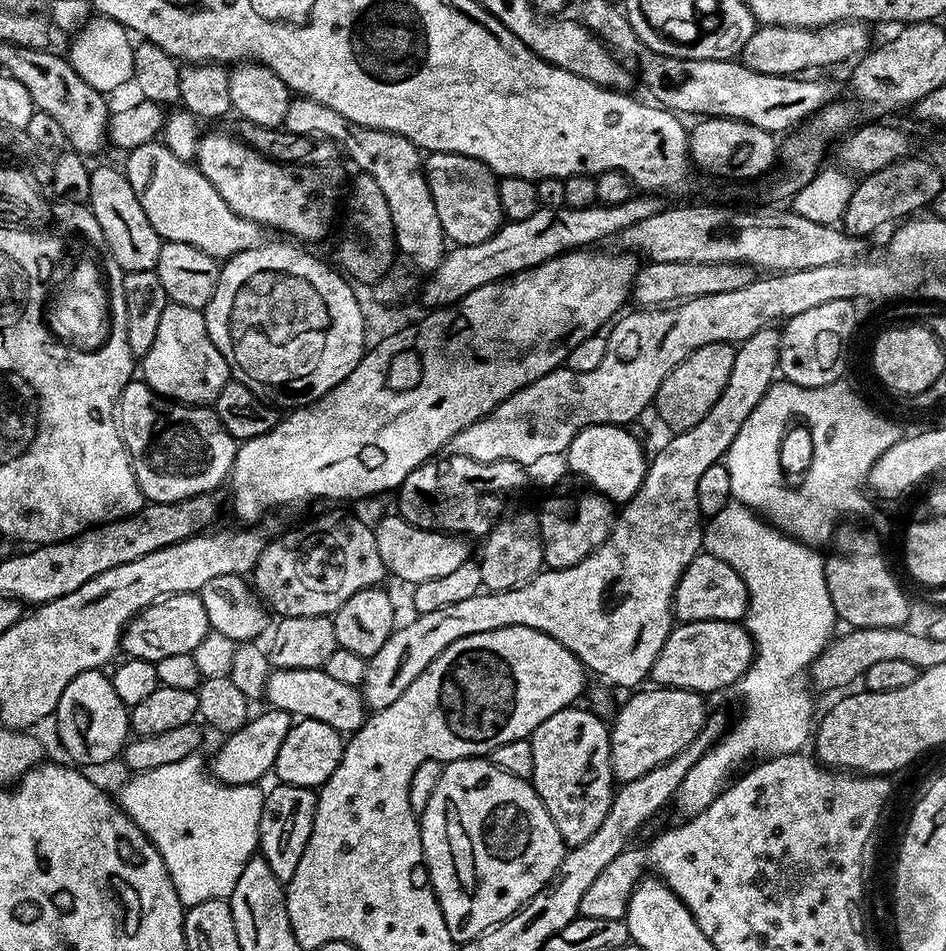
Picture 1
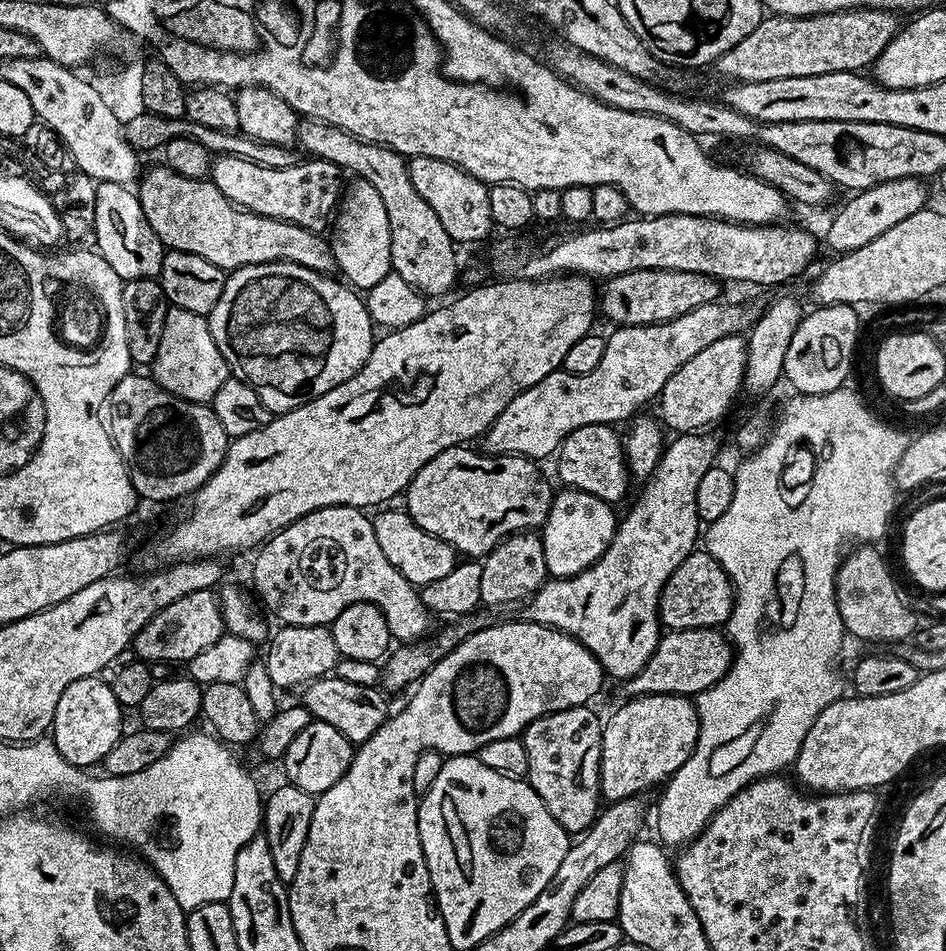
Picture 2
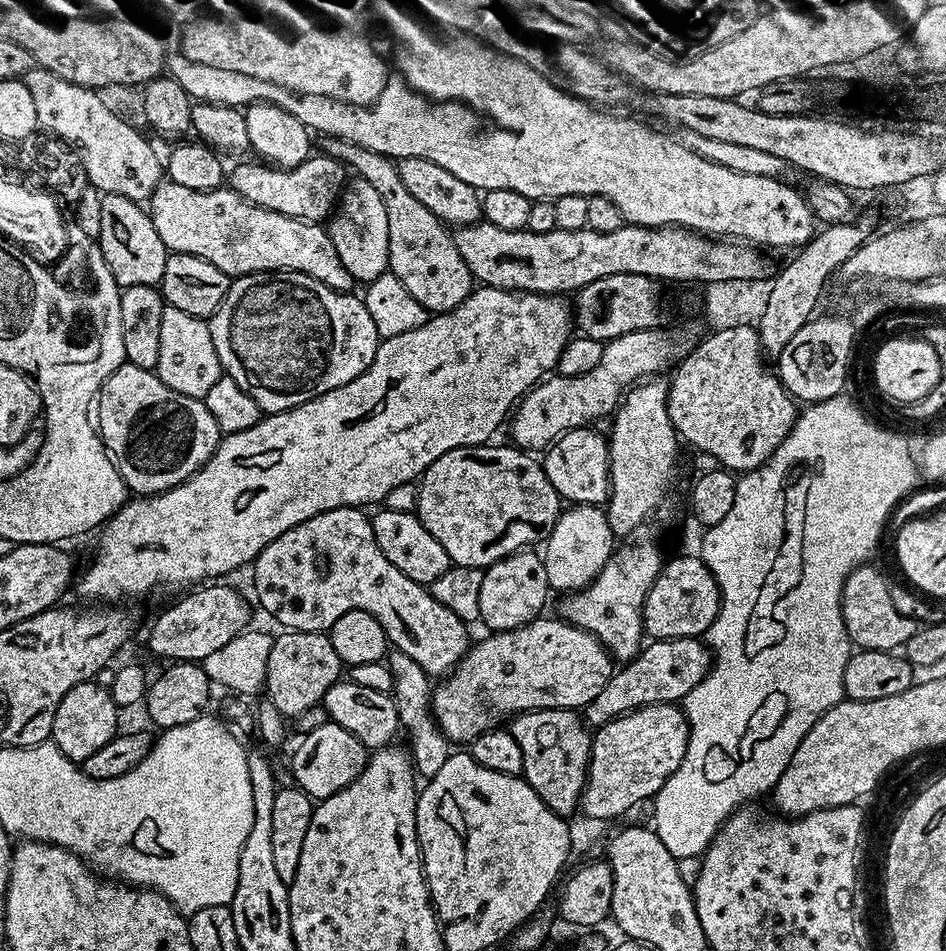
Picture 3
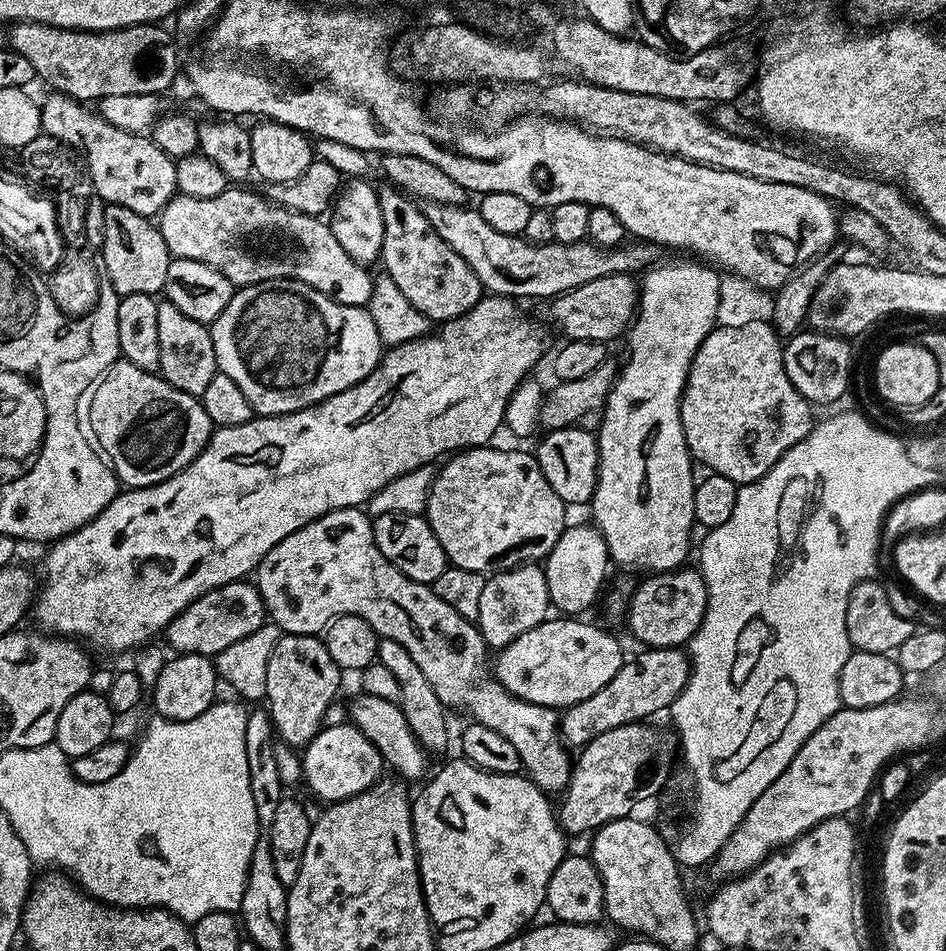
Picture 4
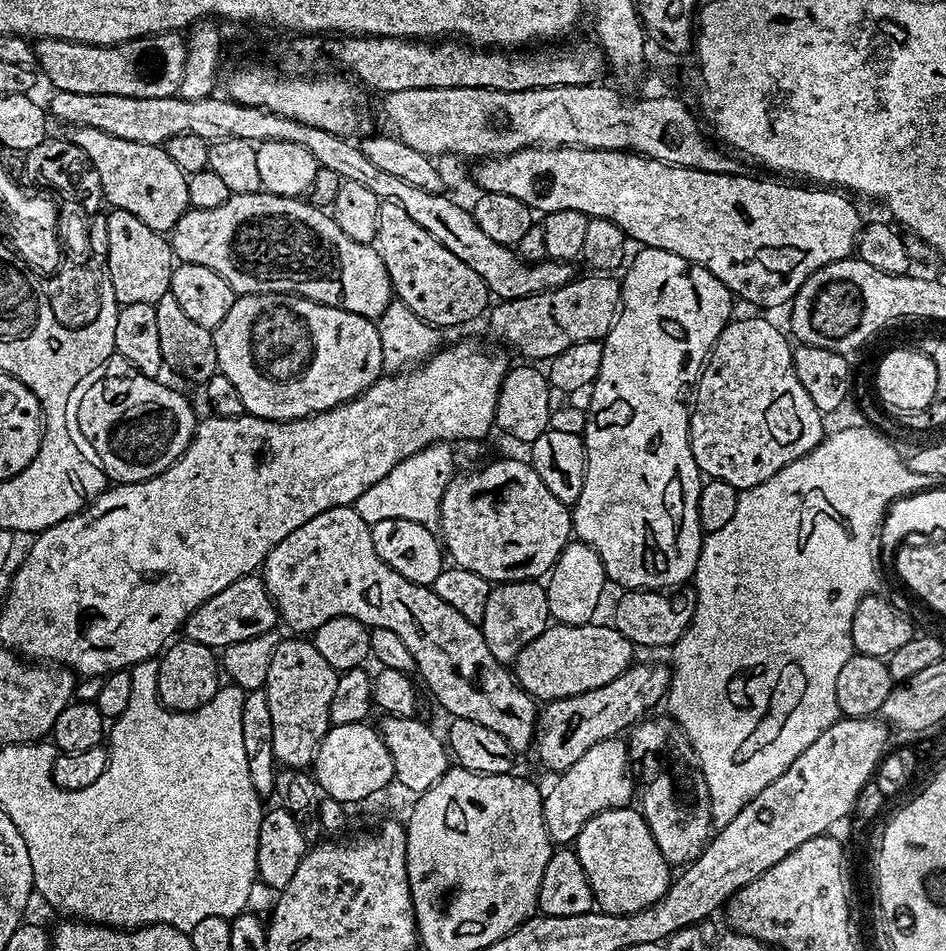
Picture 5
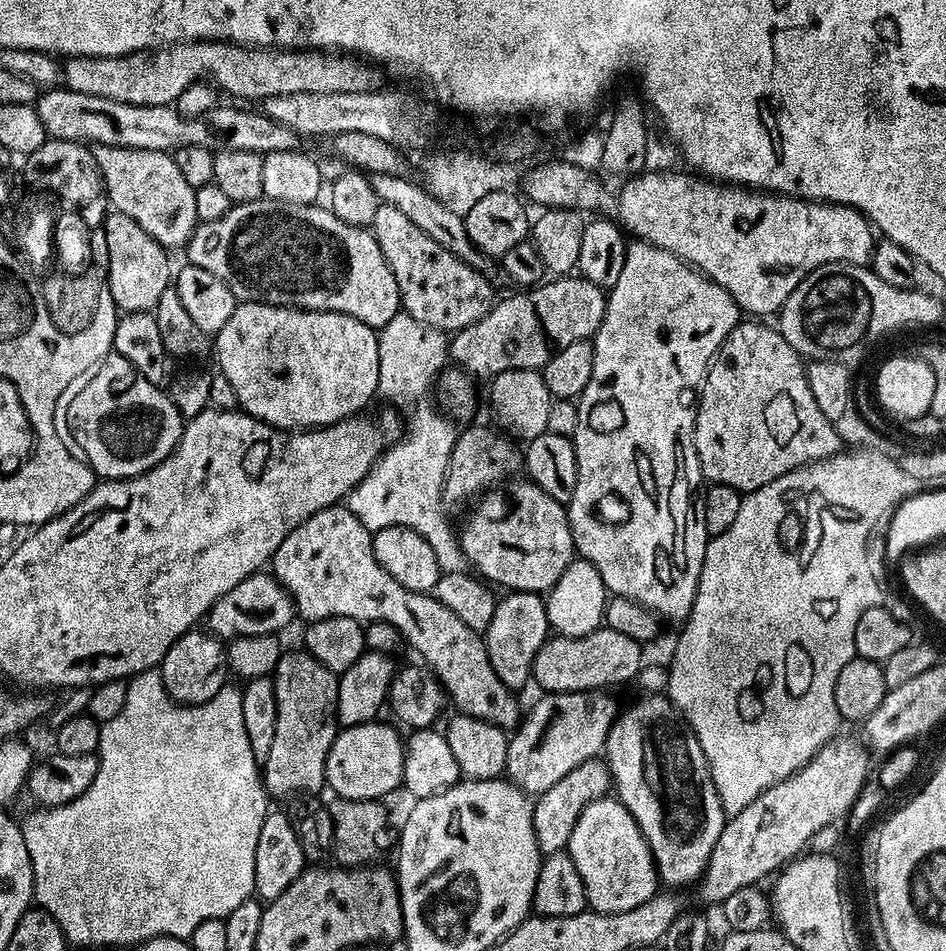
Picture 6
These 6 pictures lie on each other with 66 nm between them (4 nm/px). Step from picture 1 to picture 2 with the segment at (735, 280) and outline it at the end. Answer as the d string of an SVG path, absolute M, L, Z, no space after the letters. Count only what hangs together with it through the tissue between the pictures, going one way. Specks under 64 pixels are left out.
M634 270L623 272L621 276L613 276L607 281L604 297L599 297L598 304L604 307L604 316L613 320L613 325L626 324L660 324L663 320L673 320L689 312L694 306L711 304L717 299L721 285L706 274L694 274L690 270Z

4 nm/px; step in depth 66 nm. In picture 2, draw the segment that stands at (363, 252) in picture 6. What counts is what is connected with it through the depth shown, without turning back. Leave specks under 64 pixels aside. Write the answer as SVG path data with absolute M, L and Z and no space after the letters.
M159 167L152 168L149 172L147 169L139 177L138 195L142 214L146 214L146 222L150 222L154 234L158 234L165 249L198 254L198 258L206 258L206 262L214 262L214 266L225 270L271 260L293 260L295 264L301 264L315 272L325 274L331 273L336 268L336 260L332 256L332 245L321 233L310 232L302 226L294 226L285 220L275 220L253 212L246 212L243 208L237 208L235 204L231 204L226 194L222 194L222 190L218 190L218 186L212 184L211 179L184 177L170 167Z

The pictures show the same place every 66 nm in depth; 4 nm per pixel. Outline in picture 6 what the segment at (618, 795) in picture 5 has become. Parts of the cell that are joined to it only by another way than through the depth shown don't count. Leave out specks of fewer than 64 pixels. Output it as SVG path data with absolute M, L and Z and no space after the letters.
M597 758L582 762L582 766L570 770L570 774L562 778L562 782L554 782L550 790L539 793L535 797L532 813L534 814L534 834L541 853L549 856L567 849L568 839L574 830L574 822L578 822L582 810L586 810L590 802L605 799L611 788L612 774L608 770L608 765L603 759Z

